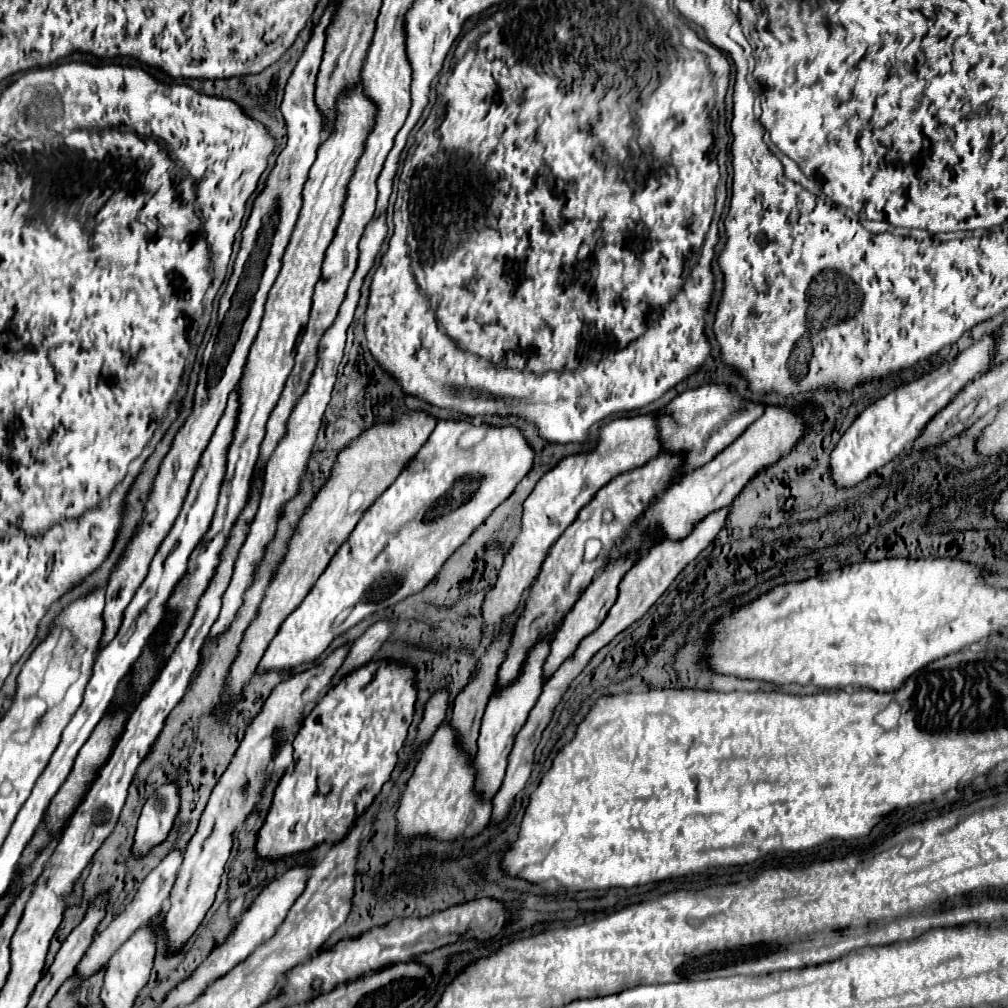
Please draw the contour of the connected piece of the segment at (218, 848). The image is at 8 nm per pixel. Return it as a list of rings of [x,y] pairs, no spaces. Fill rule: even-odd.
[[[348,646],[332,652],[320,666],[314,666],[312,670],[306,670],[302,674],[294,674],[294,678],[278,684],[274,688],[274,692],[270,694],[270,698],[266,700],[258,718],[246,728],[246,736],[244,736],[236,756],[232,758],[228,770],[218,780],[216,788],[212,790],[208,806],[202,814],[202,822],[198,824],[196,834],[188,842],[184,862],[180,866],[174,890],[170,894],[170,910],[168,910],[166,922],[164,922],[164,936],[168,942],[166,954],[178,954],[186,946],[190,936],[196,932],[196,928],[204,920],[206,912],[210,910],[218,884],[220,884],[220,876],[224,872],[226,860],[232,850],[232,832],[234,832],[236,824],[242,822],[250,814],[250,810],[254,808],[254,804],[260,798],[260,792],[264,788],[264,772],[272,760],[274,742],[278,738],[290,736],[292,728],[296,728],[300,724],[306,708],[316,706],[320,692],[330,684],[332,676],[336,674],[338,666],[344,662],[346,654],[348,654]],[[276,728],[282,730],[280,736],[276,736]]]

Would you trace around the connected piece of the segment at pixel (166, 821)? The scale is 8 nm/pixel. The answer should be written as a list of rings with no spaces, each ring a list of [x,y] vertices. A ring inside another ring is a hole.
[[[176,784],[160,786],[144,804],[138,830],[134,836],[134,852],[146,854],[152,846],[160,844],[172,828],[174,814],[178,812]]]

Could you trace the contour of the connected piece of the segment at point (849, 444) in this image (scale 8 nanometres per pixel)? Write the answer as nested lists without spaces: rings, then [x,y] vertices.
[[[988,334],[982,340],[978,340],[974,346],[960,352],[954,360],[942,364],[934,372],[896,388],[888,396],[880,398],[872,406],[868,406],[854,422],[852,426],[842,434],[836,448],[830,454],[830,480],[838,488],[850,488],[860,482],[864,482],[870,474],[892,462],[898,454],[904,452],[904,448],[914,442],[924,426],[938,414],[950,398],[960,392],[970,380],[974,380],[976,374],[982,374],[986,370],[994,350],[994,336]]]

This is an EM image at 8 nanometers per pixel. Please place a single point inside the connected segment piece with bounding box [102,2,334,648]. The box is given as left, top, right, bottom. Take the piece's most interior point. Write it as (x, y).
(266, 235)

